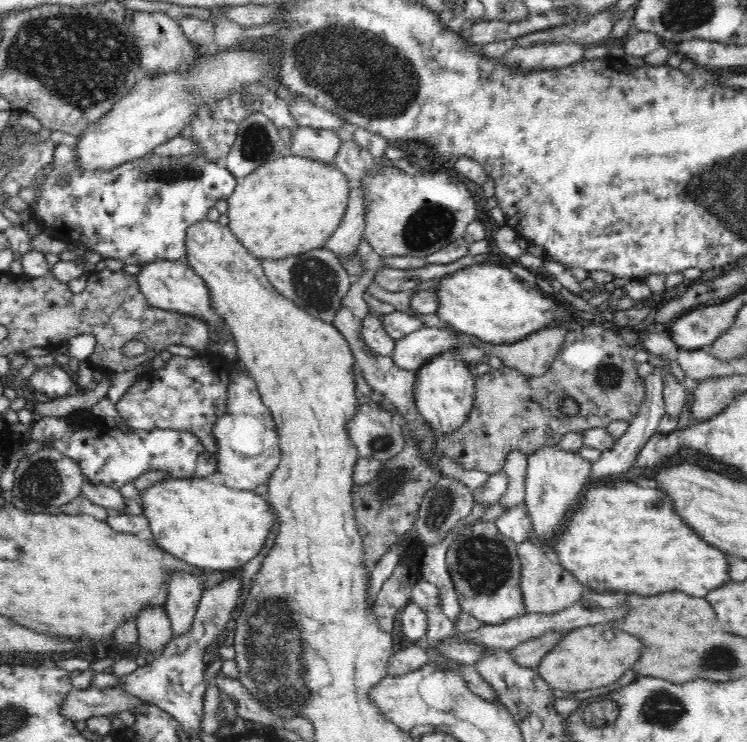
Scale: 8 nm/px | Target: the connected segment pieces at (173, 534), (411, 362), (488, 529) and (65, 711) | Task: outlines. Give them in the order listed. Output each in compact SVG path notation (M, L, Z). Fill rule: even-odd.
M207 477L200 478L172 478L158 481L155 485L150 485L148 488L140 492L142 498L143 514L148 519L149 530L151 531L151 538L153 538L157 545L164 551L172 554L173 557L179 558L181 561L187 562L190 566L196 566L200 569L212 570L212 571L224 571L234 570L238 567L242 567L247 562L250 562L264 546L266 538L270 534L270 529L273 525L273 515L268 508L268 499L265 495L254 493L253 490L236 490L228 488L225 484L213 484Z
M420 328L395 342L391 358L400 368L417 371L432 358L450 351L464 363L475 367L485 357L485 350L477 344L466 344L446 328Z
M480 521L464 526L446 552L447 570L461 610L484 625L500 624L527 613L520 589L522 565L516 546L498 530L495 522Z
M90 685L86 689L70 690L60 706L60 713L73 721L88 720L93 716L111 716L116 712L130 711L144 704L147 704L144 700L120 687L98 688Z

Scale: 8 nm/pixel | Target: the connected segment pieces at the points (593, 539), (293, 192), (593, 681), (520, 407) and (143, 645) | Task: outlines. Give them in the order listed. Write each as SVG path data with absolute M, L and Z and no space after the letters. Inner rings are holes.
M614 480L613 484L601 486L589 485L573 510L568 526L557 534L549 553L585 587L608 590L608 593L620 590L627 594L634 592L640 596L654 596L680 590L688 596L706 596L710 590L728 582L729 560L726 560L726 556L686 526L686 522L674 512L670 498L662 498L658 502L656 496L666 494L659 488L644 488L627 480Z
M289 154L259 166L252 174L239 180L232 194L228 196L228 226L236 238L253 257L260 260L281 260L297 254L324 247L328 239L340 226L350 198L352 182L344 173L318 159Z
M602 622L569 631L558 645L544 655L536 667L538 674L550 687L569 693L594 690L618 681L626 670L632 669L634 662L640 660L644 644L638 637L620 628L613 628L614 638L605 640L602 634L610 627L610 624Z
M610 325L586 326L582 330L570 330L557 355L556 361L544 376L527 378L518 369L503 365L499 369L491 368L483 376L475 376L474 406L464 426L452 434L434 434L439 454L460 462L468 470L481 470L486 474L496 474L504 470L508 454L518 450L528 456L544 446L556 445L564 434L577 433L588 428L602 428L612 421L626 421L628 424L639 413L640 405L646 400L646 386L637 372L634 356L637 347L628 346L630 342L622 339L619 330ZM574 399L579 406L574 416L562 413L560 401Z
M164 605L146 606L138 616L137 631L136 649L160 654L173 637L171 622Z

